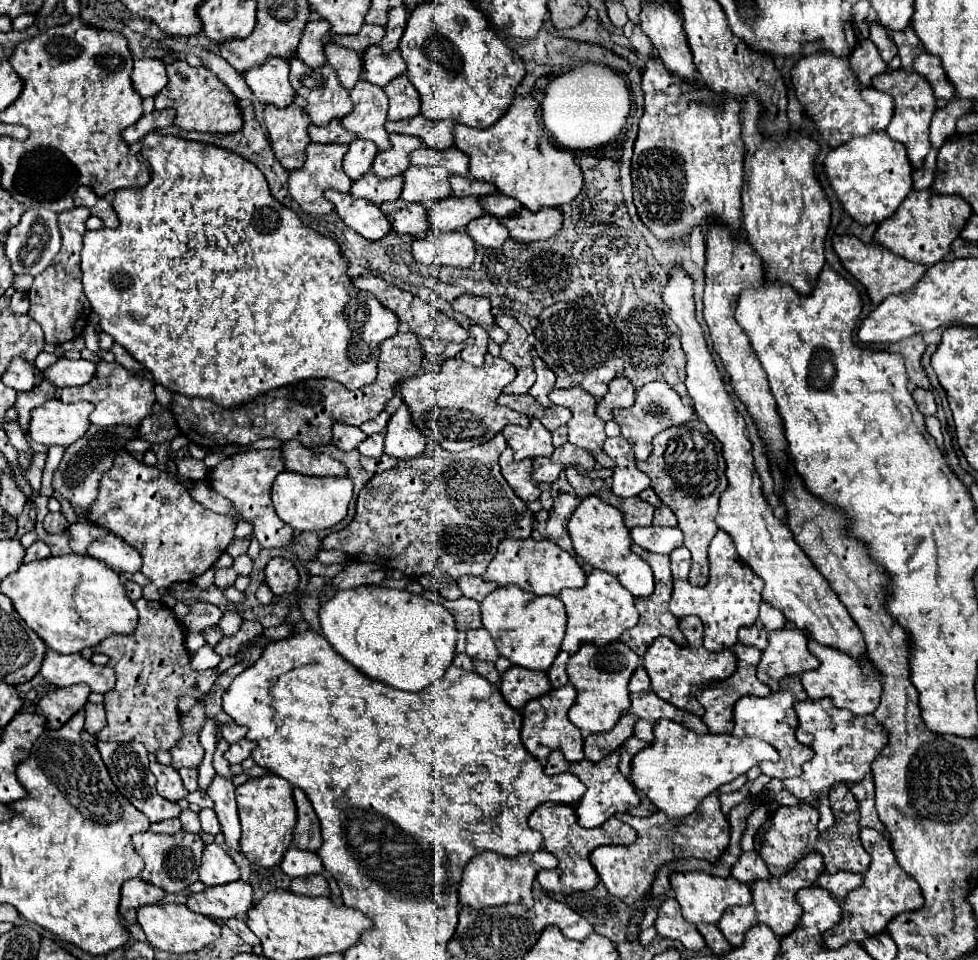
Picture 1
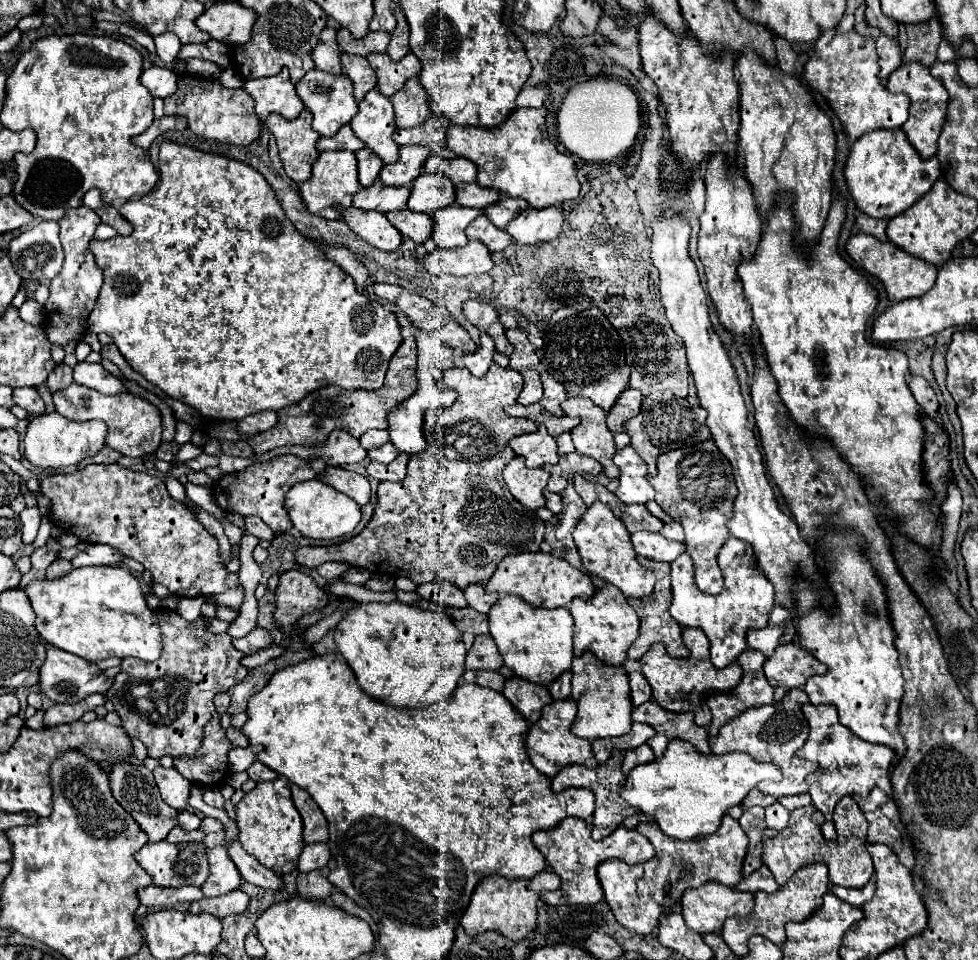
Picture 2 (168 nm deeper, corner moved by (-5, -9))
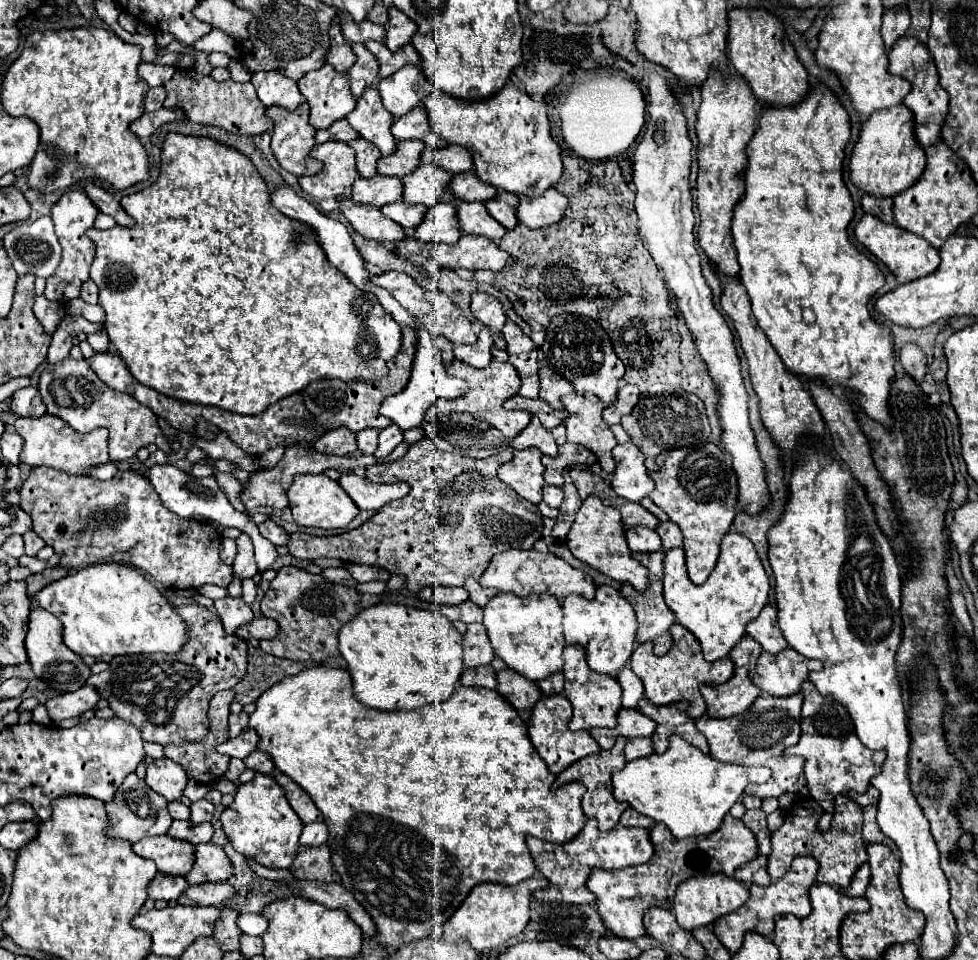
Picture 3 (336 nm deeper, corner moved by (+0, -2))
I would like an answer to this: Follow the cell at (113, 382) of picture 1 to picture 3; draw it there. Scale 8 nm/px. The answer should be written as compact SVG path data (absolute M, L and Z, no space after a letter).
M66 359L60 361L58 365L46 365L44 371L40 373L40 383L38 391L48 407L48 413L58 415L64 419L72 429L76 431L92 431L96 427L106 427L110 431L110 461L124 461L136 455L138 449L148 447L154 443L159 449L171 453L171 445L162 435L156 415L142 403L138 403L134 397L114 391L106 387L94 371L86 365L84 359Z

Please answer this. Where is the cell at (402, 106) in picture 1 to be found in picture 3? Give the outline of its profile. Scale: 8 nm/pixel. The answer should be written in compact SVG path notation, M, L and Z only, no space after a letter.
M406 65L388 79L380 79L378 91L382 95L384 107L398 119L406 111L422 105L426 97L434 91L434 85L422 77L422 71L414 65Z

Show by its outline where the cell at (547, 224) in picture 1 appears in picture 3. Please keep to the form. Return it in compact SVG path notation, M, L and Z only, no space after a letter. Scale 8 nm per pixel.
M548 189L542 197L520 195L516 219L520 225L526 225L528 229L542 229L558 223L562 219L566 205L568 199L556 189Z

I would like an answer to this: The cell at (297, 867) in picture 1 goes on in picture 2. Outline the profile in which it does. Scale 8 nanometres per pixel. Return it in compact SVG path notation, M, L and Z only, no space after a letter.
M307 844L299 856L297 868L301 872L311 872L327 866L329 862L329 846L327 844Z

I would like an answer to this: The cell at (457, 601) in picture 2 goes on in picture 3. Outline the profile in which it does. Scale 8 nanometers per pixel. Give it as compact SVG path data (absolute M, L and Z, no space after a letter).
M428 585L418 591L418 597L423 601L431 601L435 604L458 605L468 599L466 589L462 587L434 587Z

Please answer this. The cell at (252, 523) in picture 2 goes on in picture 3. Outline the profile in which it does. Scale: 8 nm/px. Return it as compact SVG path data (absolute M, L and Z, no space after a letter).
M266 519L264 523L260 523L258 529L260 529L260 535L266 537L268 541L272 541L274 545L286 545L286 541L288 541L286 531L280 525L276 525L272 519Z

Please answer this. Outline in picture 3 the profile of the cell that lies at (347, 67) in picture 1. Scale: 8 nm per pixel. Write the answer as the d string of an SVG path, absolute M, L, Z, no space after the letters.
M362 43L352 45L352 51L356 55L356 63L348 71L350 91L354 97L360 97L364 89L372 85L374 79L378 79L378 61Z

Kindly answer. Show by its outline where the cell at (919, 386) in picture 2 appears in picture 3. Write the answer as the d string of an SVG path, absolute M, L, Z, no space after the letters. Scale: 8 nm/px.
M906 345L900 351L900 365L906 375L910 375L918 385L922 385L922 381L928 373L928 367L926 367L926 355L920 351L920 347Z

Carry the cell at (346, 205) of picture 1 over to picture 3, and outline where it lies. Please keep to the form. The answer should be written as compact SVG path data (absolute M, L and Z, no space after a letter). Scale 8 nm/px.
M346 199L342 201L340 211L350 221L350 225L366 239L374 239L380 243L394 243L406 237L404 229L398 223L384 217L378 207L360 205L352 199Z

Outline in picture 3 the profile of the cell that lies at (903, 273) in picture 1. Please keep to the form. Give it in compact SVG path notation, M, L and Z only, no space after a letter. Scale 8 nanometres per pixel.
M864 215L854 227L854 235L862 247L866 247L874 257L878 257L894 273L898 283L908 283L908 281L926 277L934 273L940 263L938 251L934 251L932 245L926 245L924 239L914 237L912 233L906 233L904 229L896 225L886 225L880 219L876 219L874 215Z

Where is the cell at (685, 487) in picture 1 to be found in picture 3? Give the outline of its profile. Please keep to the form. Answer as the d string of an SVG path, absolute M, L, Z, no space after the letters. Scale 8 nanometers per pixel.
M706 441L690 449L670 449L660 453L656 465L658 471L650 473L656 483L650 499L680 527L684 535L688 577L692 583L702 585L718 563L720 541L738 513L738 481L732 463L716 443Z

